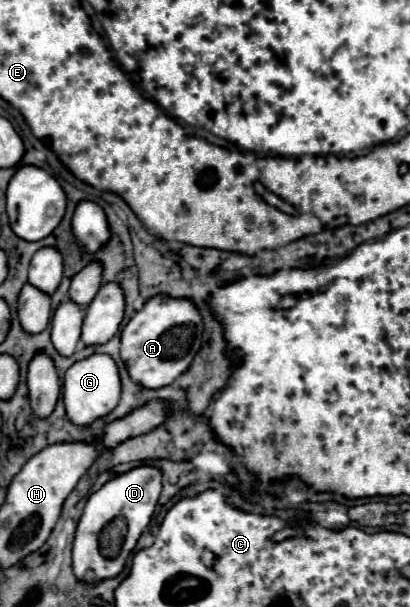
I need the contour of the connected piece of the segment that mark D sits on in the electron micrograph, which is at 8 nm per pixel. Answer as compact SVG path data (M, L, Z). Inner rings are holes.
M138 466L132 468L112 480L108 480L100 490L96 490L82 512L82 518L78 522L78 530L76 530L76 538L74 538L74 546L72 546L72 566L74 566L74 574L76 576L84 576L84 582L98 582L102 578L114 578L126 564L128 554L132 552L132 548L136 546L140 534L144 532L144 528L150 524L152 512L156 508L156 502L160 498L162 492L162 476L160 470L156 466ZM116 516L124 516L128 522L128 532L126 532L126 540L122 544L122 550L116 558L106 558L100 552L100 544L98 544L98 536L100 530L104 528L106 522L110 522Z

